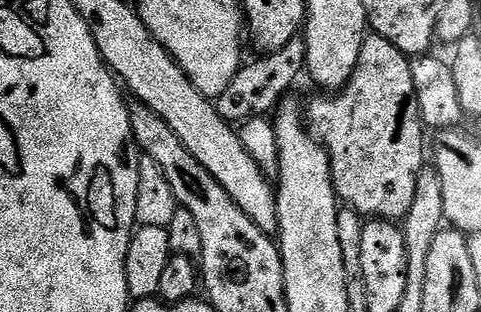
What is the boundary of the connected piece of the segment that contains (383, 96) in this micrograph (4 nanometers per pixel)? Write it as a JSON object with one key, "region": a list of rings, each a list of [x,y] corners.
{"region":[[[369,33],[368,39],[364,41],[362,56],[354,68],[354,76],[344,85],[343,90],[333,93],[331,96],[320,96],[316,98],[309,106],[306,106],[306,125],[308,131],[317,142],[322,143],[330,156],[332,165],[332,179],[336,189],[336,197],[345,207],[358,211],[368,220],[403,220],[410,212],[414,204],[414,194],[418,192],[418,178],[421,170],[425,169],[424,162],[424,133],[426,127],[423,120],[420,119],[420,109],[418,108],[418,96],[414,92],[414,76],[412,75],[412,64],[409,55],[403,54],[390,40],[386,40],[381,34]]]}

